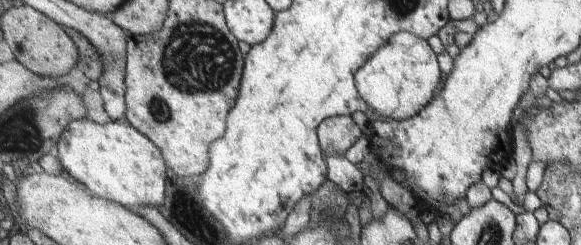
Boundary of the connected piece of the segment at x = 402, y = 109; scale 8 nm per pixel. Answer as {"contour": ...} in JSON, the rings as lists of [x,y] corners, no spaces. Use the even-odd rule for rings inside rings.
{"contour":[[[408,31],[396,33],[367,63],[357,70],[355,83],[361,98],[381,116],[401,121],[416,116],[436,94],[442,78],[436,52],[426,39]]]}

